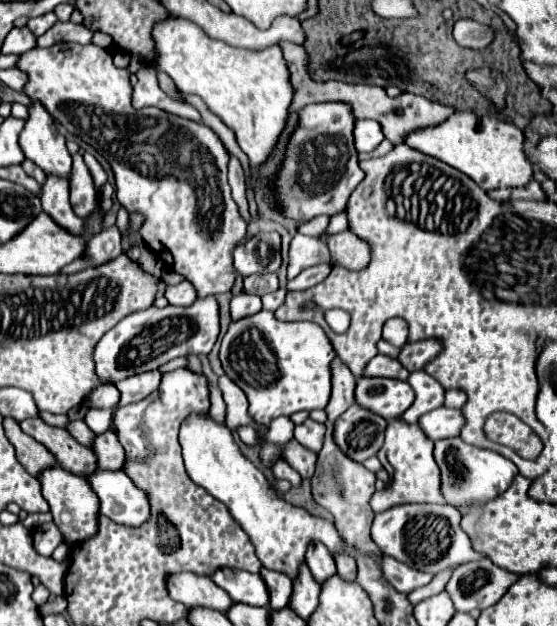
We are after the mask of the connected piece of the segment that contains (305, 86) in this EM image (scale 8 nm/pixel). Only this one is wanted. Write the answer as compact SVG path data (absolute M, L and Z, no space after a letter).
M281 41L278 45L284 53L286 65L290 67L290 83L294 87L294 99L292 99L292 105L290 105L290 113L296 113L300 107L306 107L310 103L340 101L340 103L346 103L346 105L352 107L354 119L374 119L374 121L378 121L382 131L384 131L384 137L388 141L392 141L394 145L402 143L402 137L408 135L410 131L414 131L418 127L438 125L454 113L454 109L450 105L430 101L430 99L424 99L424 97L412 95L412 93L400 93L398 97L390 99L382 87L374 87L374 85L350 85L350 83L340 83L340 81L316 83L316 81L310 79L308 69L306 69L306 51L300 45L292 42Z

